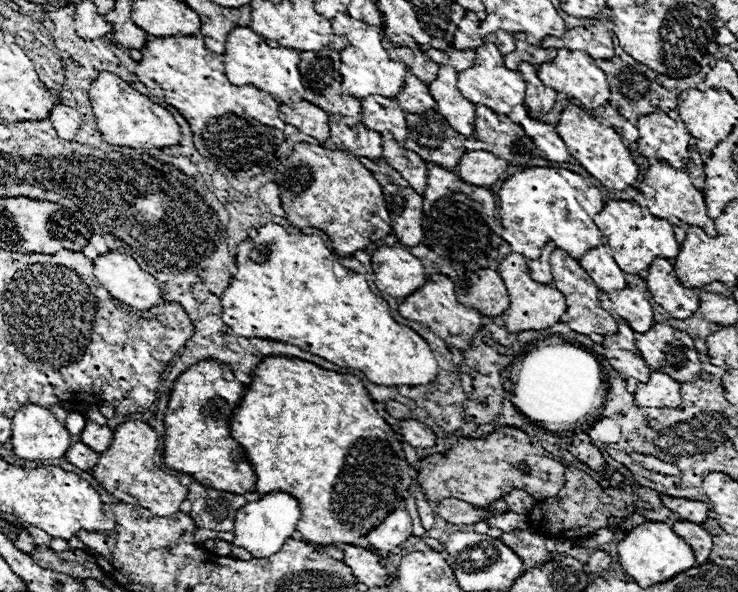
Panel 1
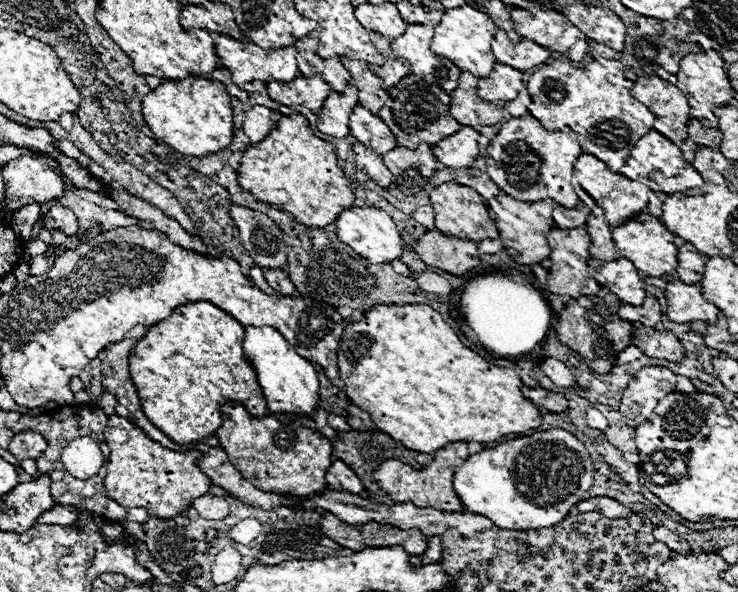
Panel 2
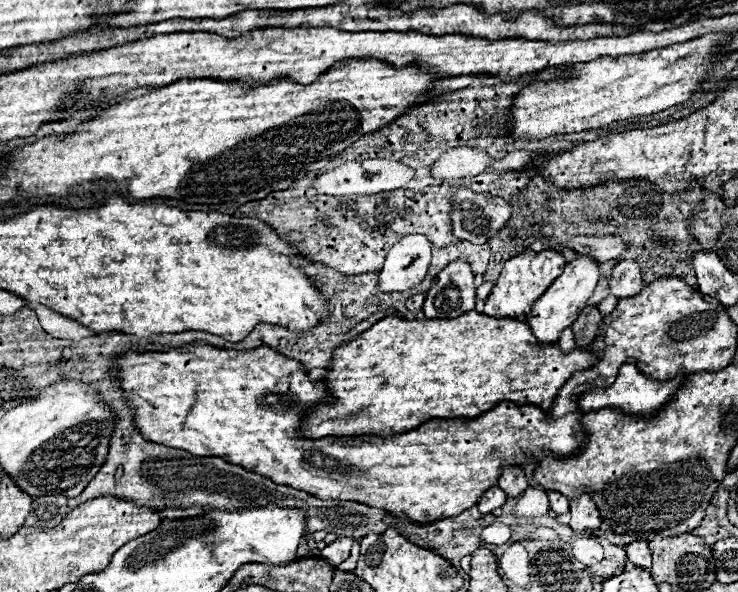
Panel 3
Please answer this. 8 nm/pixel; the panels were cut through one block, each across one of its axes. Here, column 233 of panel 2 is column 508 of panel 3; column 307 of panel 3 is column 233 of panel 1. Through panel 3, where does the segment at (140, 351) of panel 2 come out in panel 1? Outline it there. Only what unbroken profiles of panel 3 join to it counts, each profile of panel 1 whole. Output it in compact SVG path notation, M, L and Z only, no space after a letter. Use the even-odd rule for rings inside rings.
M268 356L264 362L258 364L258 368L252 374L252 384L248 386L242 404L238 404L238 408L234 410L234 416L230 418L230 432L232 438L248 452L248 460L256 472L256 492L260 496L266 496L270 492L286 492L290 496L296 498L298 506L300 506L300 520L296 524L296 532L300 532L302 542L310 544L310 546L344 546L344 544L358 544L360 538L364 538L368 532L372 532L386 516L390 516L390 512L400 510L402 508L402 494L406 490L410 490L412 486L412 476L410 476L410 466L406 462L404 450L402 450L402 442L400 436L392 430L392 426L388 426L388 422L378 414L368 390L364 388L364 384L350 374L336 374L324 368L318 368L316 364L304 362L304 360L294 360L294 358L280 358L280 356Z

